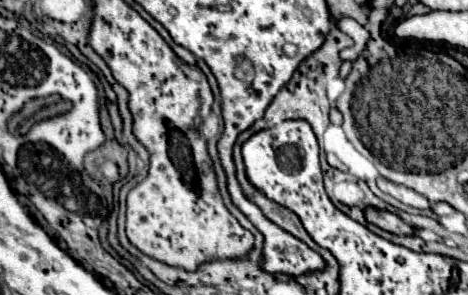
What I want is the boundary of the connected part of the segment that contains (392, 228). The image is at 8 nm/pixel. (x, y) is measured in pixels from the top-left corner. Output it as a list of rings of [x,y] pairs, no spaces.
[[[366,207],[366,221],[378,225],[380,229],[386,229],[390,233],[396,233],[396,235],[412,235],[412,231],[414,231],[398,215],[390,213],[390,211],[376,209],[376,207]]]

